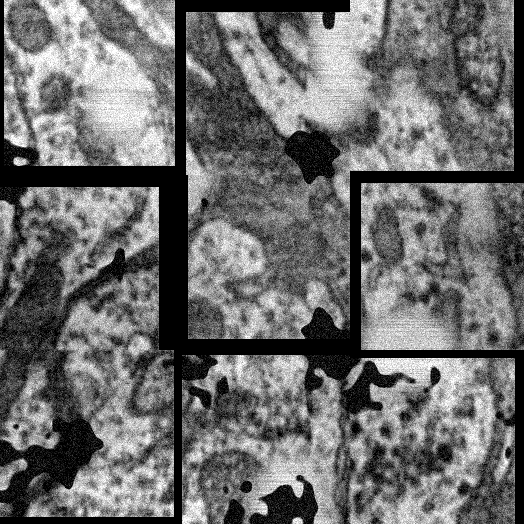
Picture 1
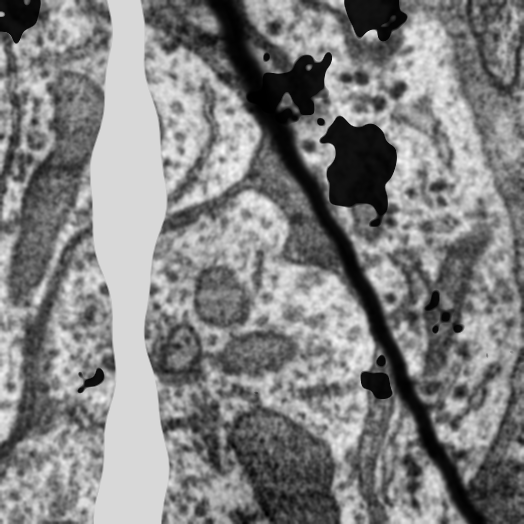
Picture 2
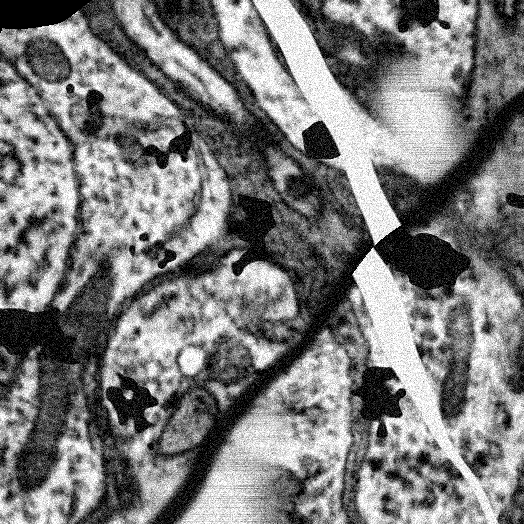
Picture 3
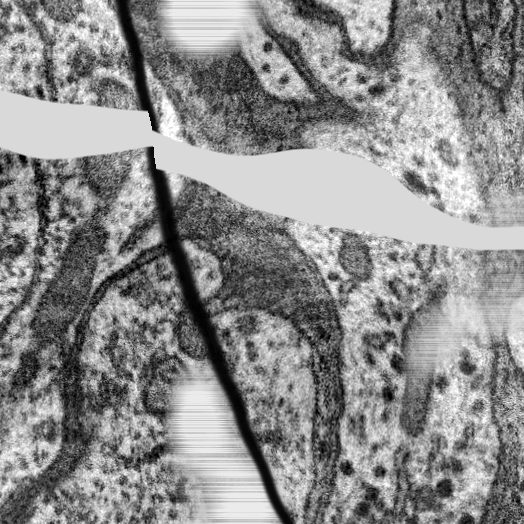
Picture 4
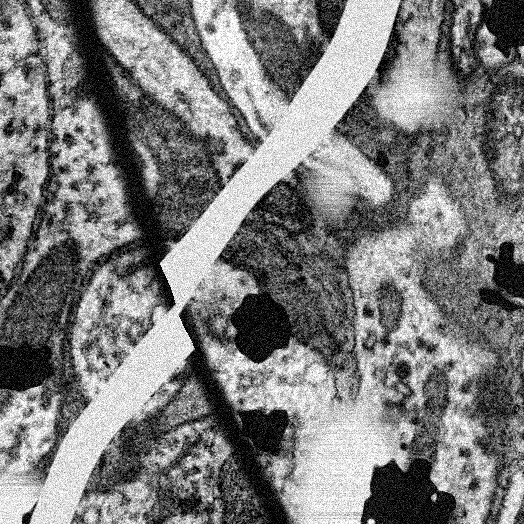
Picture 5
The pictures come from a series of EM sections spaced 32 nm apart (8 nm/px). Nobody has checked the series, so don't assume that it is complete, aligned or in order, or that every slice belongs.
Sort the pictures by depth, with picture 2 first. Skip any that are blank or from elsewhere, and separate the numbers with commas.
2, 4, 1, 3, 5

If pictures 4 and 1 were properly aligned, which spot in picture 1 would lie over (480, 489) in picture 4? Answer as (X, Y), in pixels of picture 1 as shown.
(477, 456)

